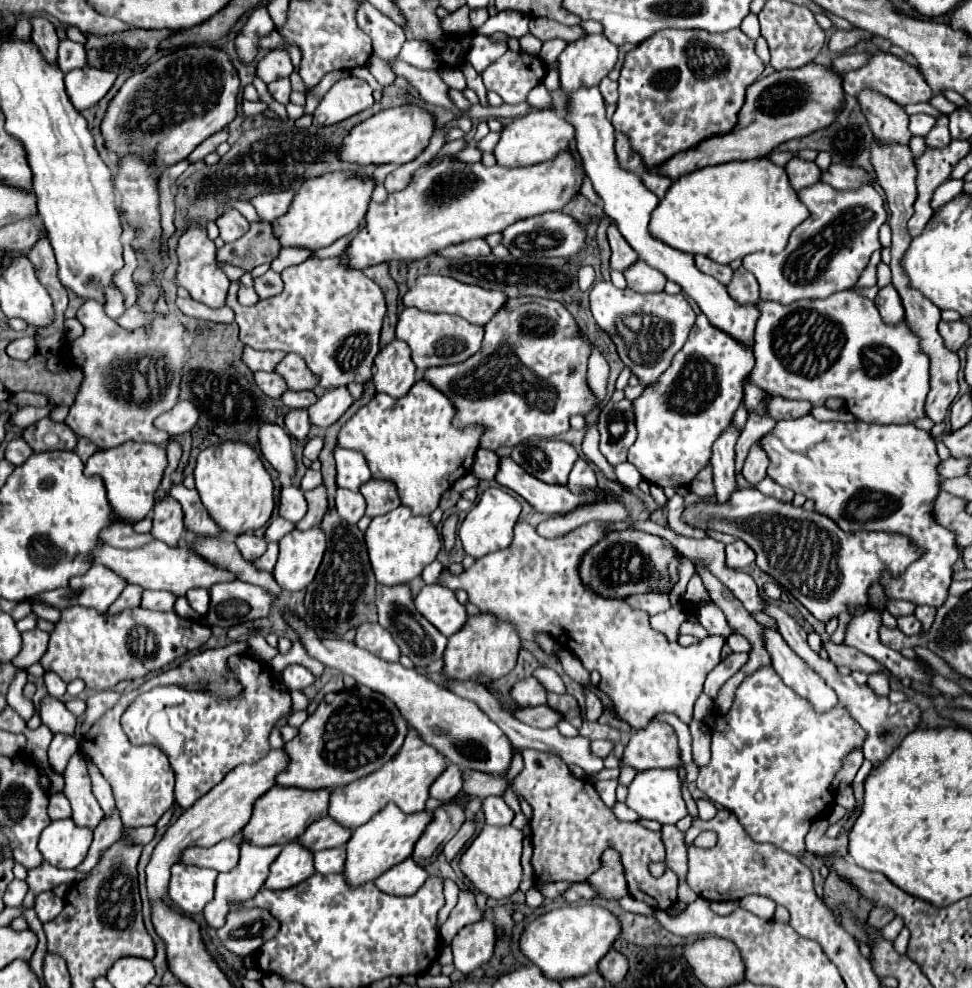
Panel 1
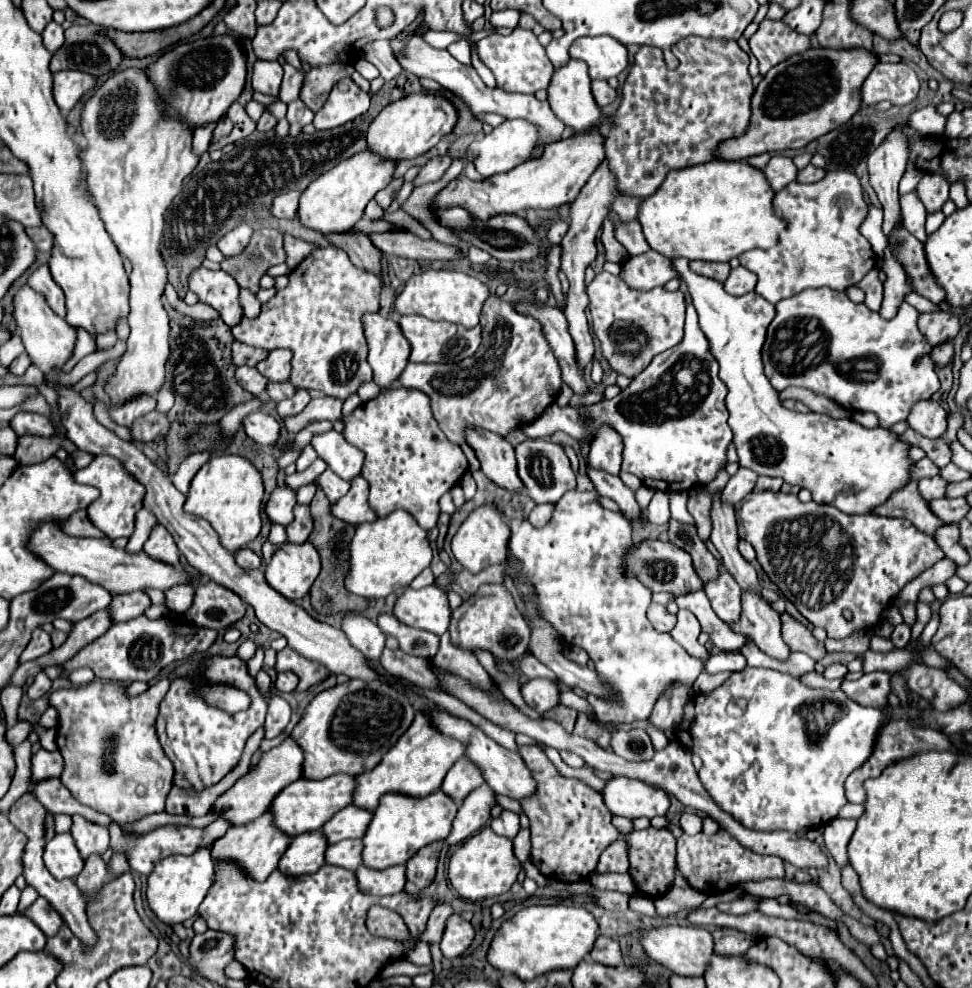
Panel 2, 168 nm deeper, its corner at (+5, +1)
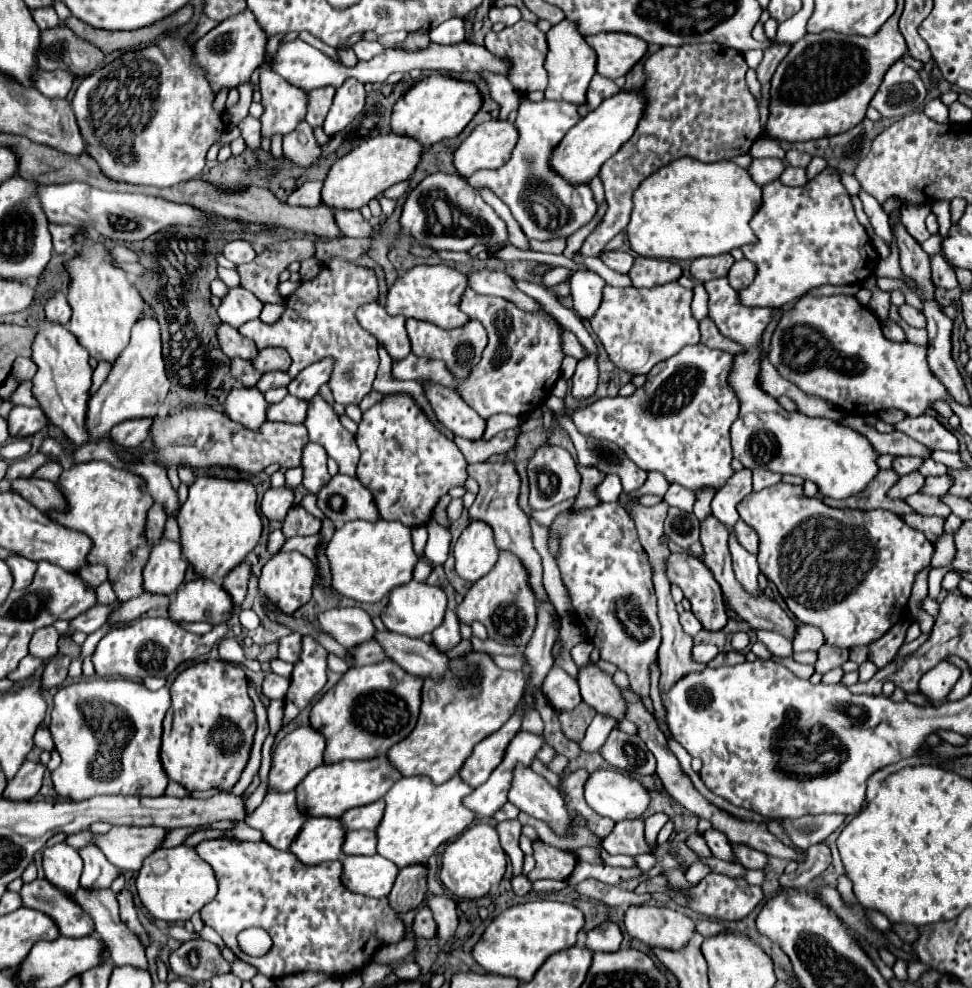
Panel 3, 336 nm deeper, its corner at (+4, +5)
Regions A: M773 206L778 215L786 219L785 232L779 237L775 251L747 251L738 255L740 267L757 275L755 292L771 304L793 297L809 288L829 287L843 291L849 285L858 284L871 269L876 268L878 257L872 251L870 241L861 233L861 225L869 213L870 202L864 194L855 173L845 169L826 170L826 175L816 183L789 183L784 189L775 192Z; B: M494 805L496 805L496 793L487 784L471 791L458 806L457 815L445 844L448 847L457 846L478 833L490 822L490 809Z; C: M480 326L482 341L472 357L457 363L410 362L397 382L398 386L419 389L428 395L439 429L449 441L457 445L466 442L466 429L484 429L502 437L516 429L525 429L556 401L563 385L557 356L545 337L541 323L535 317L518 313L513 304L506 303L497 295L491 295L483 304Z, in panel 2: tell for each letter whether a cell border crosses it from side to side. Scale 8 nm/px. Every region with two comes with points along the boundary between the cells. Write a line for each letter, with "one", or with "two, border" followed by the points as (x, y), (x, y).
A: one
B: one
C: one

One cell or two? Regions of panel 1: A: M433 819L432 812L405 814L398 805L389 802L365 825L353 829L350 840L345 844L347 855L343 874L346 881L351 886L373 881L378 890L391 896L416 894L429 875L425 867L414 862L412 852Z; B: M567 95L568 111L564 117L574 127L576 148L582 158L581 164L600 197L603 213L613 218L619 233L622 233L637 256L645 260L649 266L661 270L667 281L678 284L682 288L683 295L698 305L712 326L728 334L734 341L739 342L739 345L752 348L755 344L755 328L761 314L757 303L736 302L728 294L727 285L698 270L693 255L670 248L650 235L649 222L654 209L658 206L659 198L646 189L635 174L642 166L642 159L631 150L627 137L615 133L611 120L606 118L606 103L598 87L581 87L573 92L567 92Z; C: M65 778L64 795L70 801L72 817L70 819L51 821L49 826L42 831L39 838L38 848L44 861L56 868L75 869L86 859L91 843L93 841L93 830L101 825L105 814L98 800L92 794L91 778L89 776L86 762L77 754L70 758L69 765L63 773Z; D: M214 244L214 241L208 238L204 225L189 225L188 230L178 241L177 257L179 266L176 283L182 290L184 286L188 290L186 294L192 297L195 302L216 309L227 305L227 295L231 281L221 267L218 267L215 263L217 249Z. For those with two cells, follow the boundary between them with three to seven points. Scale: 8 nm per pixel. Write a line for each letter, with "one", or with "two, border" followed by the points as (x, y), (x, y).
A: two, border (411, 857), (403, 859), (372, 880)
B: two, border (615, 133), (613, 149), (617, 163), (624, 169), (634, 173)
C: two, border (72, 817), (71, 819), (75, 825), (88, 828), (91, 832)
D: one

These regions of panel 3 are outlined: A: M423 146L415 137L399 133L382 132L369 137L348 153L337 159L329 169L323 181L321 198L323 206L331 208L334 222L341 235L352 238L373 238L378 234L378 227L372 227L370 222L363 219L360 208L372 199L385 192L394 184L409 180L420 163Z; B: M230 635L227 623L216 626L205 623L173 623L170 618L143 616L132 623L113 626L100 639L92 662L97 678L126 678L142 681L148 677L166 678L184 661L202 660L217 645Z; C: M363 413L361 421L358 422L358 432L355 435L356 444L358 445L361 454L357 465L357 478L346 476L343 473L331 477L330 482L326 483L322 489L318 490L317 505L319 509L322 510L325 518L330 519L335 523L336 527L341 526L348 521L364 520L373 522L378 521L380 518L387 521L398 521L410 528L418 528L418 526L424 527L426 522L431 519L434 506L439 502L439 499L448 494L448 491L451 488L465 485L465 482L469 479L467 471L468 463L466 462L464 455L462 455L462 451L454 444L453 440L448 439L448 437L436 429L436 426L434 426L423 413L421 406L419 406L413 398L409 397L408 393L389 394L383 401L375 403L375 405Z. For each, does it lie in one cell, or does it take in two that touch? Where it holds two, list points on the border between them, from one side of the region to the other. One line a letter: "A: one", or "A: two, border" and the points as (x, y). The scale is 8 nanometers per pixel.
A: two, border (331, 208), (356, 208), (359, 210)
B: two, border (178, 625), (198, 634), (205, 633), (214, 627)
C: two, border (357, 477), (371, 492), (378, 514), (381, 517)

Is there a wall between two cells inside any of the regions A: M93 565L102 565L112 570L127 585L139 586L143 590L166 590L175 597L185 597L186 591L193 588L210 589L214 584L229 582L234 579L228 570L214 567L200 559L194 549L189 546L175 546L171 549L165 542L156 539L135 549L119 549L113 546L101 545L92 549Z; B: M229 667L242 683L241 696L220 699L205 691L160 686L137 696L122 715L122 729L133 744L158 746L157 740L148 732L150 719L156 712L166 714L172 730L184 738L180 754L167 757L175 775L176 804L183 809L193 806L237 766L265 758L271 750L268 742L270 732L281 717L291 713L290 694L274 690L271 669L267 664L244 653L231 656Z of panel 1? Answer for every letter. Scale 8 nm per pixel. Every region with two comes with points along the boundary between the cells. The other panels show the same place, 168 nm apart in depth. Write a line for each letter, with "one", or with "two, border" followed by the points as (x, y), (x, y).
A: one
B: one

